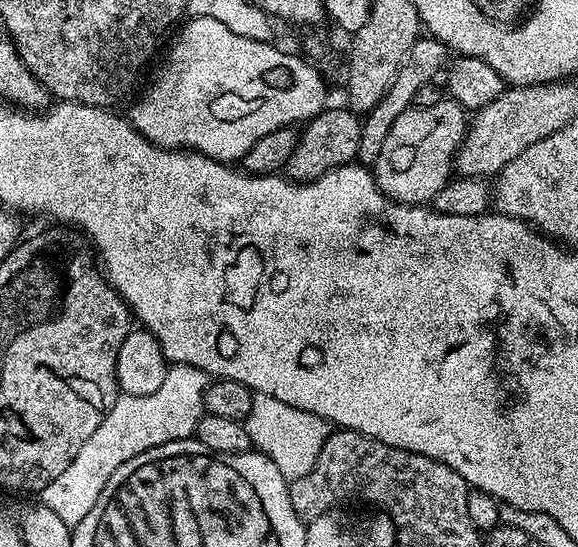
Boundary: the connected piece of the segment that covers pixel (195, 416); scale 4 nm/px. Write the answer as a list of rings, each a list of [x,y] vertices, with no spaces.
[[[173,365],[169,369],[166,380],[158,392],[150,392],[150,396],[130,396],[120,394],[111,408],[106,412],[102,424],[74,460],[57,478],[50,480],[46,488],[39,491],[38,498],[43,506],[50,508],[62,524],[75,528],[85,516],[98,504],[98,496],[102,496],[102,488],[106,488],[106,480],[126,464],[126,460],[134,460],[142,452],[150,452],[150,448],[158,448],[162,444],[170,444],[174,440],[193,437],[206,411],[204,408],[204,390],[208,386],[210,376],[193,366]]]

